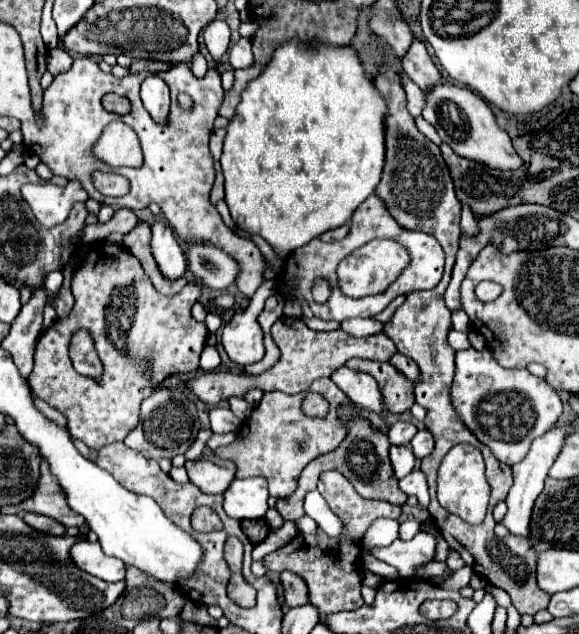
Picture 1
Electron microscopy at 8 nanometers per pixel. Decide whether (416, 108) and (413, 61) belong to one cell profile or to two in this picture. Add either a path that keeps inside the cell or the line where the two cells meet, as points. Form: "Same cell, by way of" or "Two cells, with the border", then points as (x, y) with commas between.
Two cells, with the border (401, 69), (404, 69), (404, 72), (406, 72), (406, 74), (426, 93)

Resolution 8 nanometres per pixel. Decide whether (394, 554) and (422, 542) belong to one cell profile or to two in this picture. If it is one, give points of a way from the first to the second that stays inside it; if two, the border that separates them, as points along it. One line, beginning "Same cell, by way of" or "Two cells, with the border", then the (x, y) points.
Same cell, by way of (395, 559)

